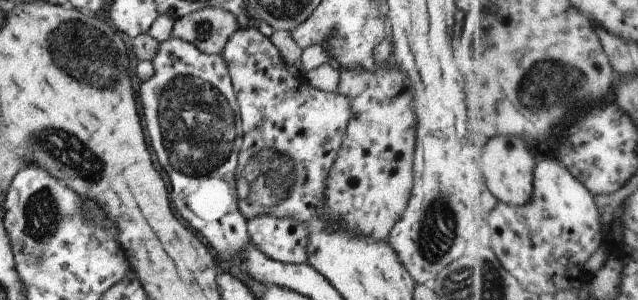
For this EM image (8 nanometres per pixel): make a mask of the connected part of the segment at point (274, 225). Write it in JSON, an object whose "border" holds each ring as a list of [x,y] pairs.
{"border":[[[260,215],[247,221],[249,241],[265,257],[284,264],[305,264],[306,229],[289,218]]]}

